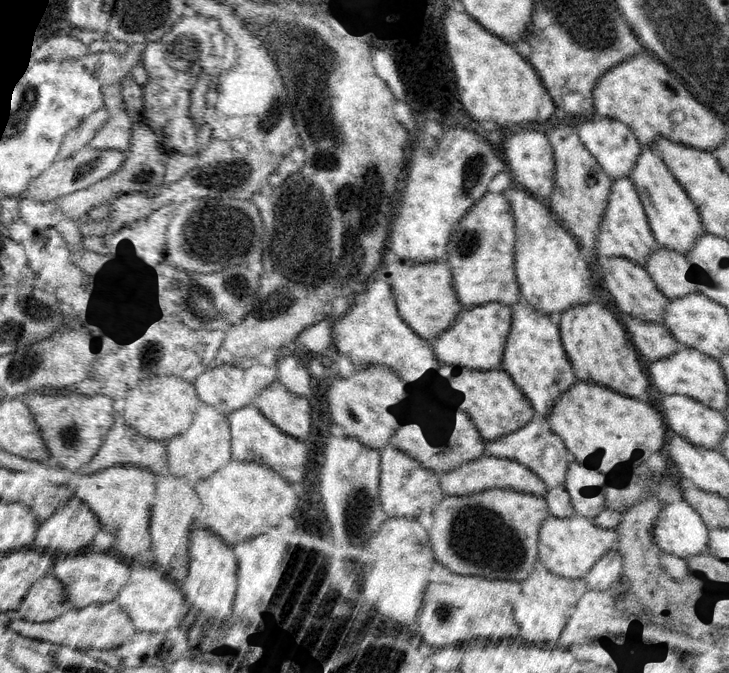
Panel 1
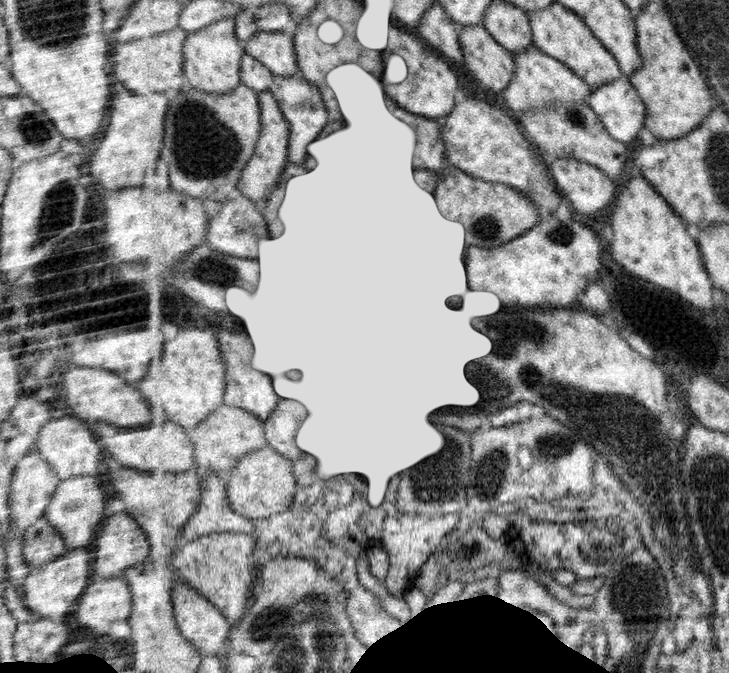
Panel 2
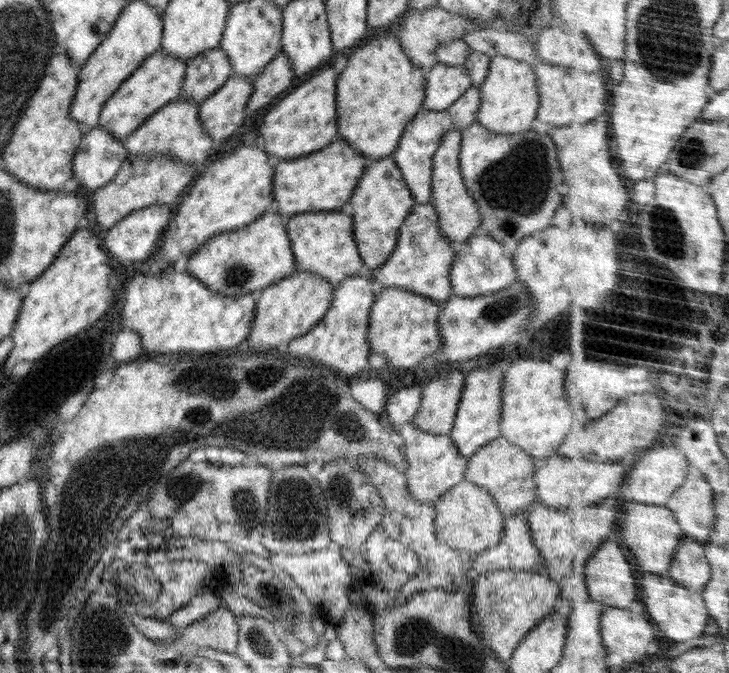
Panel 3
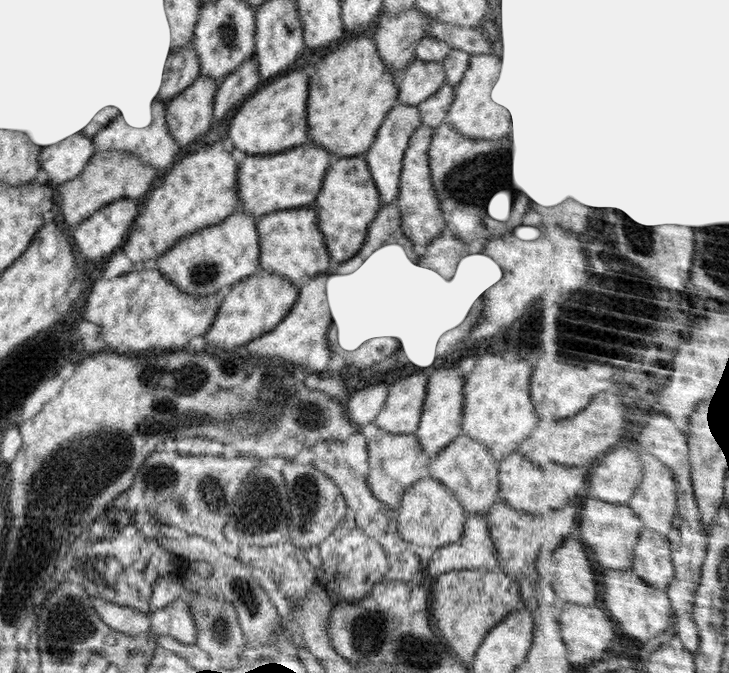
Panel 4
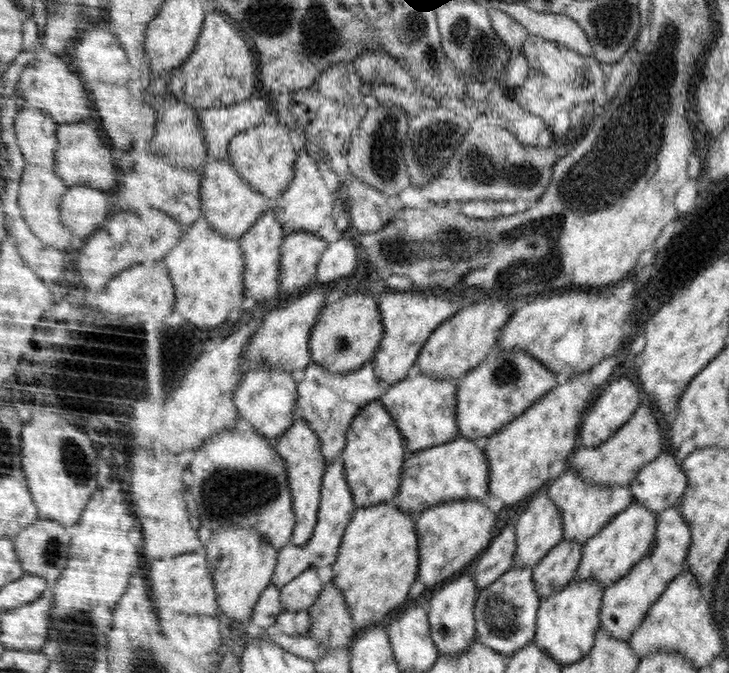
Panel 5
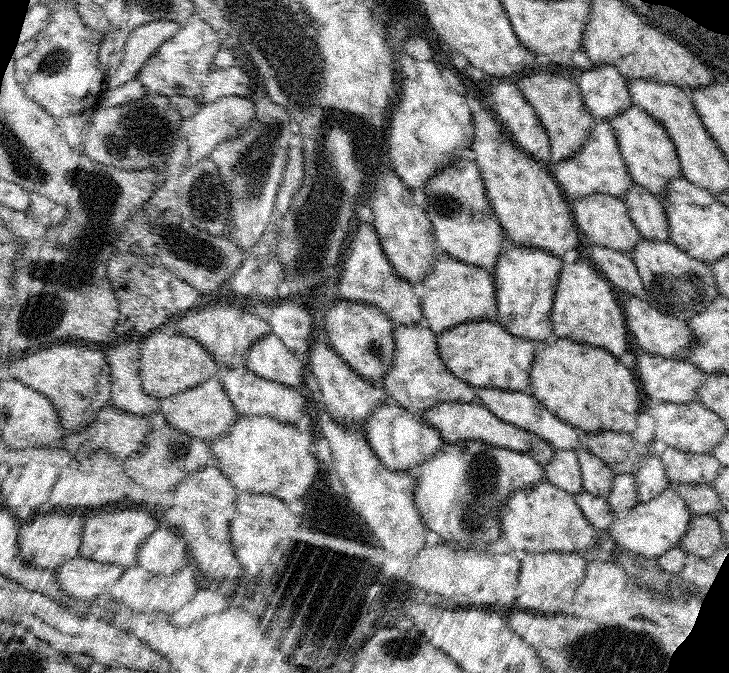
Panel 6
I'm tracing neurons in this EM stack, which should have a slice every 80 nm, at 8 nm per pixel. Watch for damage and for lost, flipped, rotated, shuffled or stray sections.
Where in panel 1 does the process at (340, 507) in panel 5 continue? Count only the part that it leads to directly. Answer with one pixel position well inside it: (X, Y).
(535, 446)

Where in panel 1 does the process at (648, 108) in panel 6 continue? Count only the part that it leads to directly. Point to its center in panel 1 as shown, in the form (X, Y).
(728, 212)

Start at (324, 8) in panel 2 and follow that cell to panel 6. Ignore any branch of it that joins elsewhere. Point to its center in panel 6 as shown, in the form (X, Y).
(584, 386)

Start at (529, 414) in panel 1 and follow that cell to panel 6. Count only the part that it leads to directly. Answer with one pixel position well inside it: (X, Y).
(480, 354)

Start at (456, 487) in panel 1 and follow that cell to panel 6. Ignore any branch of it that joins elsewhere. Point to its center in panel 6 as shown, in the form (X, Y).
(455, 421)

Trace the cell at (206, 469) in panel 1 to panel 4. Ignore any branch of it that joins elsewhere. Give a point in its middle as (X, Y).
(465, 466)

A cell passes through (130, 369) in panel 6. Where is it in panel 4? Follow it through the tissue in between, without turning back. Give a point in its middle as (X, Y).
(476, 551)

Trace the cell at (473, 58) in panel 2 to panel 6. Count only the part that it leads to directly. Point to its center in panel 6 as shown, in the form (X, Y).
(603, 220)

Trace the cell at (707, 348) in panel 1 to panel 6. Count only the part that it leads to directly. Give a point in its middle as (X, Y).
(678, 286)

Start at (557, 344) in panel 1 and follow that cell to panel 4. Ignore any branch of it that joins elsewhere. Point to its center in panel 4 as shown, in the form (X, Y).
(288, 179)

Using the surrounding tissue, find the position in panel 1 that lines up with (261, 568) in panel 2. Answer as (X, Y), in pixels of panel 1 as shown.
(80, 377)

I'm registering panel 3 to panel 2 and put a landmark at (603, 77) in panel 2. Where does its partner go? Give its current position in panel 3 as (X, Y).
(121, 120)

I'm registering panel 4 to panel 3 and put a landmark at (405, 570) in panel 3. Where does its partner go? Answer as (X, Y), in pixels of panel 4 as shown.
(373, 564)

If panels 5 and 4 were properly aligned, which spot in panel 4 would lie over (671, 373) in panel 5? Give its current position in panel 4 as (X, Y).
(35, 269)

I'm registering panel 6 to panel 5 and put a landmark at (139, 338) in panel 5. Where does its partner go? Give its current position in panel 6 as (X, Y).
(303, 549)

